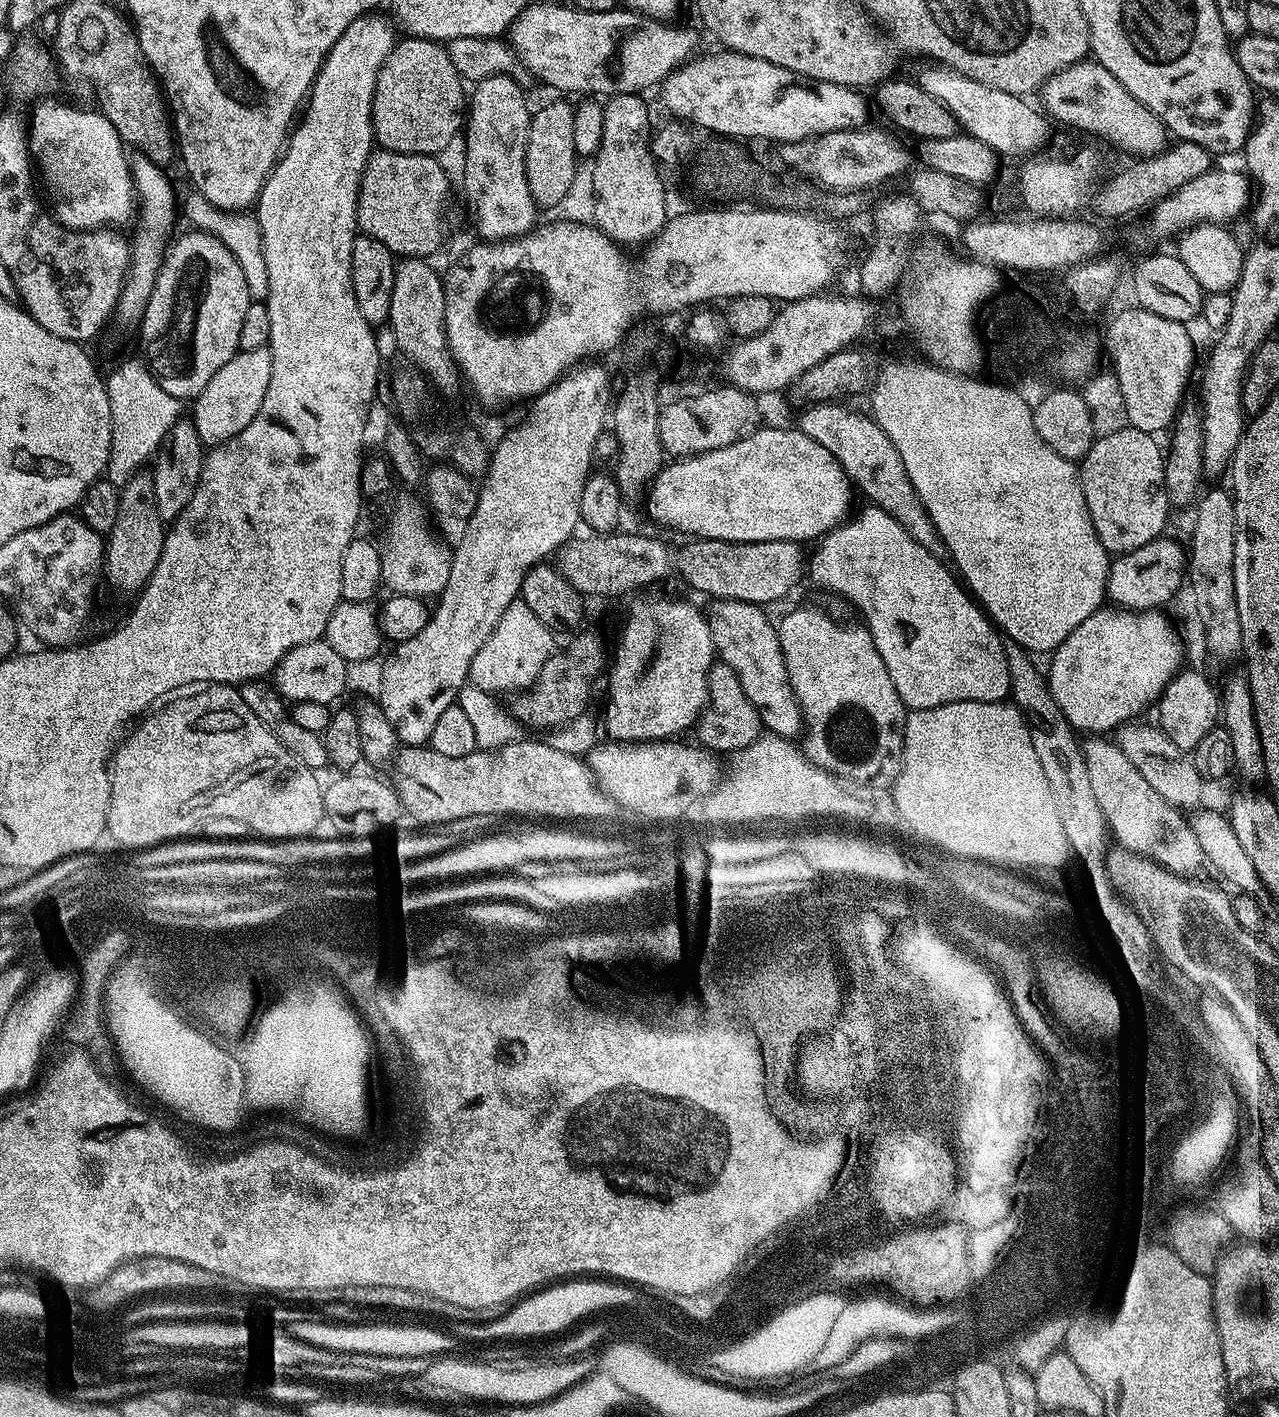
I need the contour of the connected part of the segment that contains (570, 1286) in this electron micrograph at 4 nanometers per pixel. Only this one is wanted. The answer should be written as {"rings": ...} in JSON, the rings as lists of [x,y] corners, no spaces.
{"rings":[[[597,1280],[592,1284],[580,1284],[584,1282],[566,1282],[538,1290],[528,1297],[514,1304],[507,1313],[499,1318],[485,1322],[463,1321],[459,1331],[476,1334],[540,1334],[550,1330],[562,1329],[568,1326],[570,1320],[582,1316],[584,1312],[590,1312],[594,1308],[608,1306],[612,1302],[620,1302],[618,1282],[612,1280]]]}

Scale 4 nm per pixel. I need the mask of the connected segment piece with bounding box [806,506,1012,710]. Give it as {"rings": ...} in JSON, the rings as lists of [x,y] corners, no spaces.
{"rings":[[[867,506],[856,517],[853,515],[847,522],[832,529],[815,545],[816,553],[810,556],[806,564],[806,572],[820,588],[828,592],[837,592],[844,600],[849,600],[861,612],[863,623],[868,633],[874,638],[874,646],[878,654],[882,654],[882,662],[886,662],[886,670],[890,674],[890,682],[894,682],[894,690],[898,690],[898,698],[902,698],[905,709],[933,708],[950,702],[978,702],[981,706],[996,706],[999,700],[1007,701],[1012,691],[1010,684],[1010,670],[1008,669],[1008,653],[1005,641],[995,624],[992,623],[987,612],[970,595],[967,587],[958,579],[957,573],[947,563],[940,561],[941,557],[935,552],[926,550],[913,536],[905,530],[886,510],[875,506]]]}

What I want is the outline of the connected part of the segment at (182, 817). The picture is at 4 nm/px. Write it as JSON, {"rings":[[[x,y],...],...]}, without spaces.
{"rings":[[[193,684],[187,690],[165,699],[155,711],[145,715],[123,737],[122,743],[115,749],[110,761],[110,775],[112,785],[110,786],[110,810],[108,811],[106,832],[109,837],[112,835],[121,844],[120,848],[124,850],[143,850],[152,847],[153,844],[163,844],[165,840],[187,837],[189,834],[195,833],[206,818],[238,818],[257,837],[273,840],[307,837],[309,834],[315,833],[317,831],[315,828],[319,826],[320,820],[322,822],[325,819],[324,788],[322,781],[320,782],[318,778],[320,776],[299,761],[275,734],[258,720],[258,716],[254,714],[253,710],[250,710],[250,707],[246,706],[240,697],[239,687],[231,684]]]}

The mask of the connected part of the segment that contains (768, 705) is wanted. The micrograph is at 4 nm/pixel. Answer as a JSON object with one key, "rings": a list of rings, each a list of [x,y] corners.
{"rings":[[[741,600],[723,601],[724,612],[707,613],[708,625],[712,630],[712,642],[719,659],[738,674],[746,698],[760,712],[761,725],[771,735],[796,738],[805,731],[804,711],[792,693],[790,678],[786,674],[786,662],[780,645],[780,634],[775,623],[768,621],[763,607],[747,604]]]}

